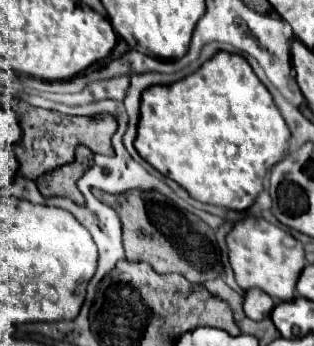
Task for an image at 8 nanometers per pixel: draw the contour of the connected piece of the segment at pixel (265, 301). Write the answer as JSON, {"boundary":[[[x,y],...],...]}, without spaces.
{"boundary":[[[251,288],[245,292],[245,304],[243,310],[251,320],[263,320],[265,316],[269,316],[273,308],[273,298],[265,292],[261,292],[259,288]]]}

